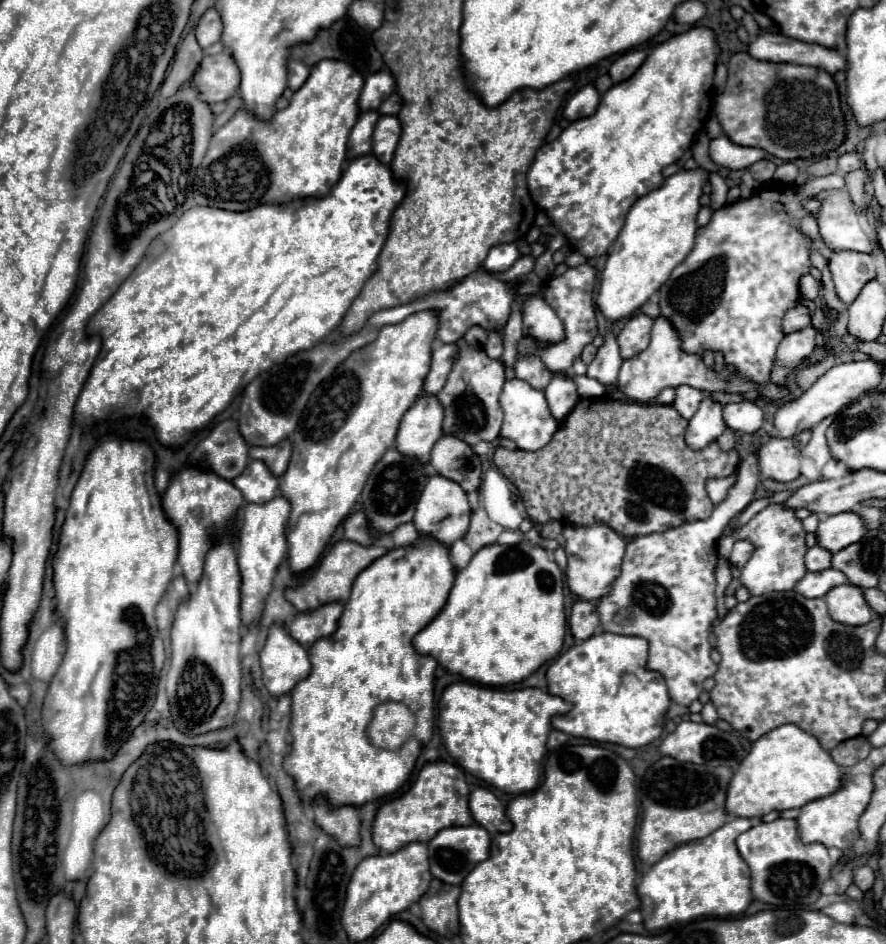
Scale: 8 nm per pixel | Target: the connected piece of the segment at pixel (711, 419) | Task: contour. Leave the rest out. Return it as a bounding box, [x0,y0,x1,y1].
[686,397,726,449]

